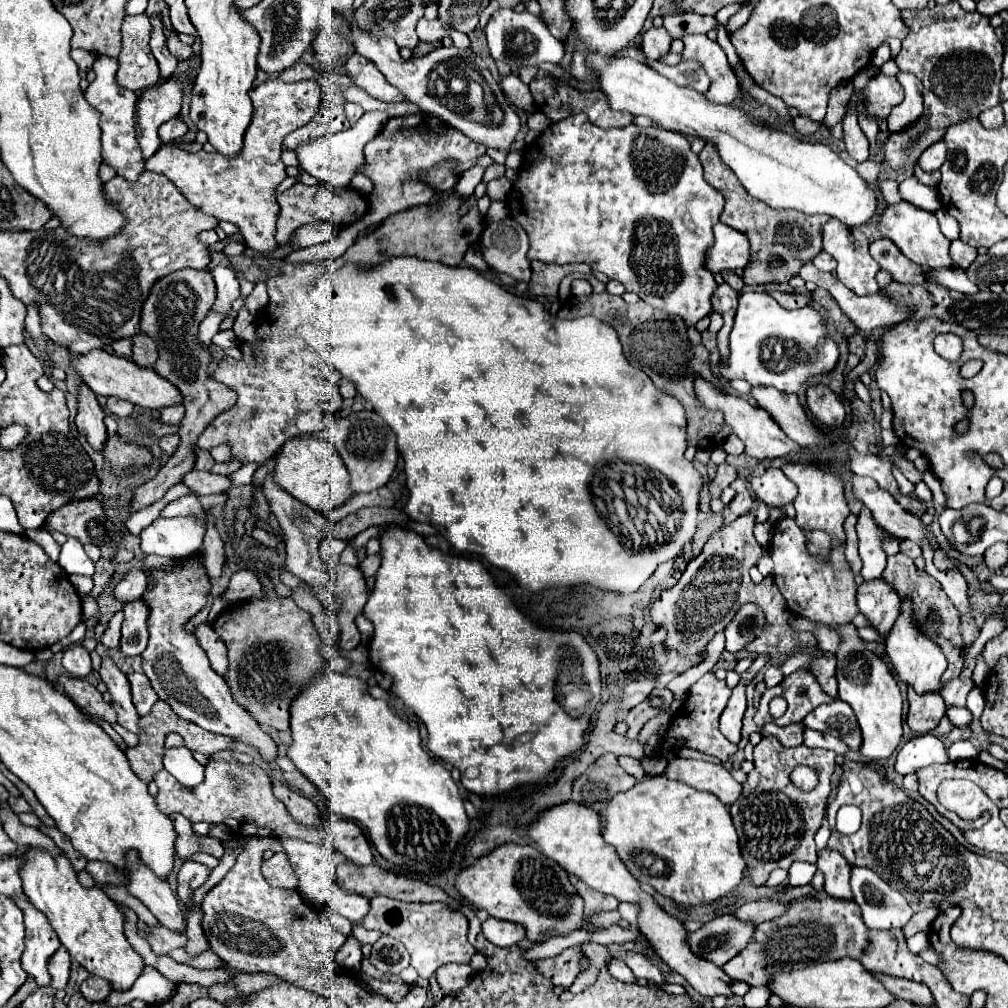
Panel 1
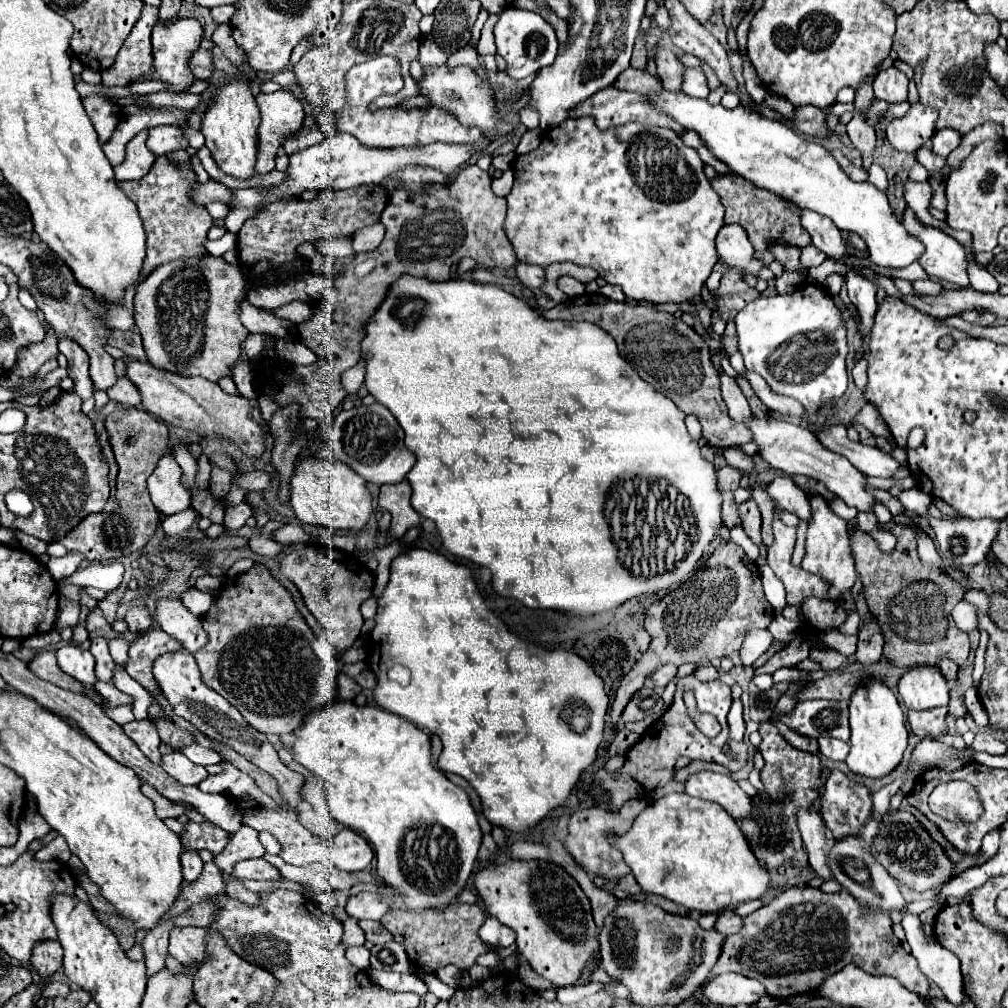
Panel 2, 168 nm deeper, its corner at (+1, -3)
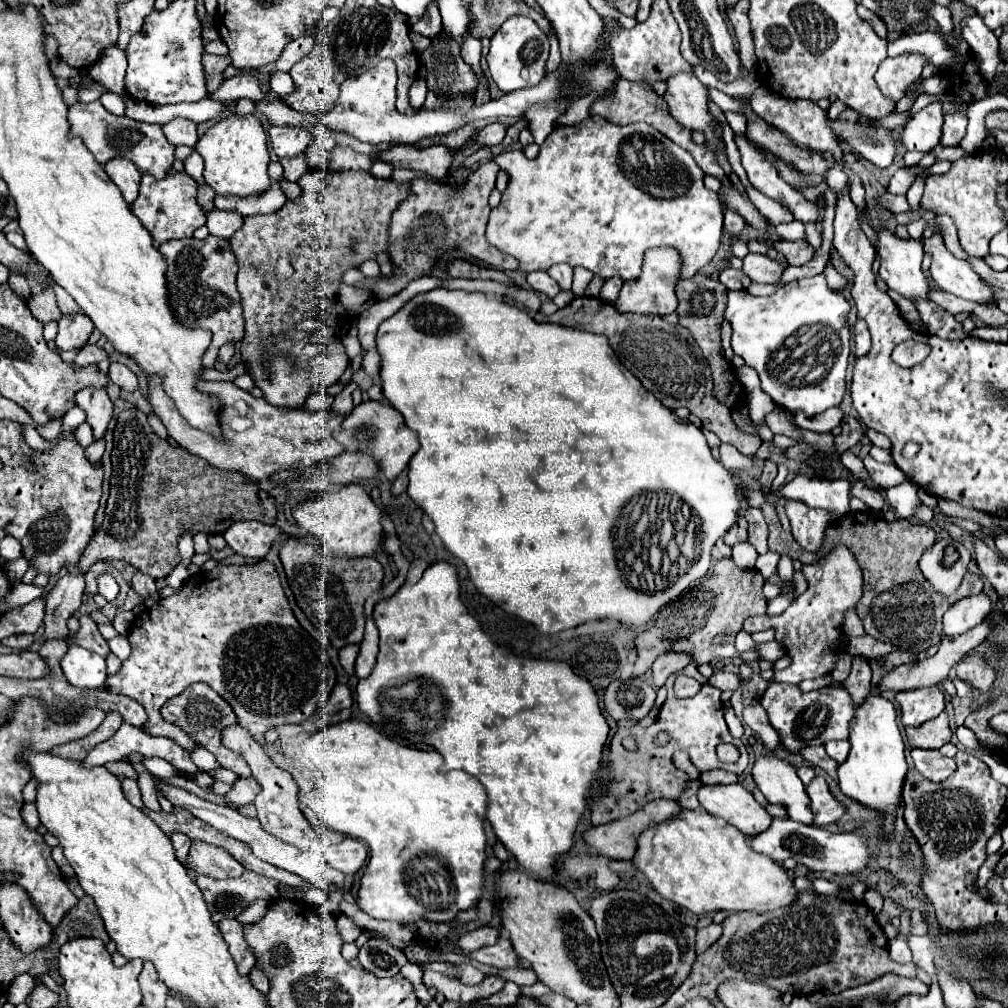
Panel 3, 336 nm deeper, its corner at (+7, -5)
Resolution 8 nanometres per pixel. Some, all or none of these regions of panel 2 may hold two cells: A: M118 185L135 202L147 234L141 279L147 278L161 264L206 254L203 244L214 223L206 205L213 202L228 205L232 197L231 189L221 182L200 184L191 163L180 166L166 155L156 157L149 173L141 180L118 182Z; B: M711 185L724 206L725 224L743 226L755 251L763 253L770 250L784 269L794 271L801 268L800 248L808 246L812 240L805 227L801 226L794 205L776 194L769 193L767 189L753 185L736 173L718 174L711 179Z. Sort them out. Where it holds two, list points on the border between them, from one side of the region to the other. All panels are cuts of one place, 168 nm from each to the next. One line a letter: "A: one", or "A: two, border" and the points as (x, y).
A: two, border (198, 183), (191, 193), (193, 199), (198, 204), (205, 206)
B: two, border (768, 249), (776, 241), (794, 244), (799, 249)

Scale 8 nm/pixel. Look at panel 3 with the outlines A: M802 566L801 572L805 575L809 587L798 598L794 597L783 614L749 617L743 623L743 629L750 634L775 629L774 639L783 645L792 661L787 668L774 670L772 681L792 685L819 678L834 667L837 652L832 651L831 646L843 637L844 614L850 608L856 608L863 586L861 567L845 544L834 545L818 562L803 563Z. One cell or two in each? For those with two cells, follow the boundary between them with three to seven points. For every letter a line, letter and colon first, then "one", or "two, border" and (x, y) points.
A: one

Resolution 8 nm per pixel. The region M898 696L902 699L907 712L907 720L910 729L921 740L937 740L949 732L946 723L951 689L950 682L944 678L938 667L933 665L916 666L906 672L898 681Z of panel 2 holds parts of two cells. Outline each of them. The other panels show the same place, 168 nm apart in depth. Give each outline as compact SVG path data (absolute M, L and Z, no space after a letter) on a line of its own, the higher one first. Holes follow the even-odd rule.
M918 665L906 672L898 682L898 696L907 711L925 711L949 704L950 682L938 667Z
M937 707L937 709L925 711L911 710L906 712L906 716L911 725L910 729L921 740L937 740L950 731L945 721L948 718L947 707Z

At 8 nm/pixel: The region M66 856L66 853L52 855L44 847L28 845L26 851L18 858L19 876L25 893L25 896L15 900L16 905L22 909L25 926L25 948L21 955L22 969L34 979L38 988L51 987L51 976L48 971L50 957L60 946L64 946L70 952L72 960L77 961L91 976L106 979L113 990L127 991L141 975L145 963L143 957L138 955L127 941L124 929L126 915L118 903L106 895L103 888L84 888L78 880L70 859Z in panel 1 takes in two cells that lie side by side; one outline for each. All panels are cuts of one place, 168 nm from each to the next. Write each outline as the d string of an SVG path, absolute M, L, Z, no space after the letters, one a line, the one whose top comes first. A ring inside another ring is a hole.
M28 845L18 858L25 897L42 912L72 960L91 976L106 979L116 991L127 991L141 975L143 957L130 946L124 929L126 915L103 888L84 888L66 853L52 855L44 847Z
M27 897L17 898L15 903L22 909L25 926L25 948L21 955L22 969L34 979L38 988L51 987L48 965L50 957L58 951L61 943L48 919L34 907L33 903L30 903Z

